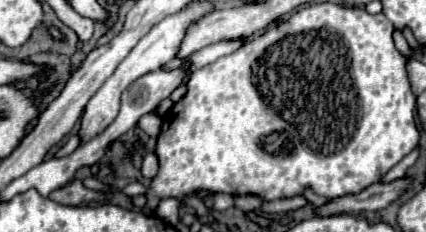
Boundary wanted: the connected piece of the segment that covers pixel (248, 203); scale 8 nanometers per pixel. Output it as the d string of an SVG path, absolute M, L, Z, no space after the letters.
M236 196L234 198L234 208L242 210L242 212L258 210L260 204L262 204L262 198L256 198L256 196Z

